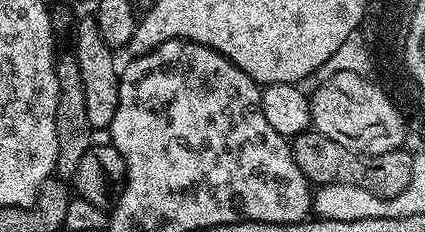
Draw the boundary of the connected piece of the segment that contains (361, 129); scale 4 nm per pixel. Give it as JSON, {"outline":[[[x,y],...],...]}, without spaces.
{"outline":[[[333,74],[333,78],[329,78],[329,82],[320,84],[314,89],[315,96],[313,92],[310,97],[311,122],[314,131],[325,134],[325,138],[333,138],[333,142],[341,142],[341,146],[361,154],[372,156],[396,151],[402,145],[399,143],[403,140],[403,116],[400,109],[397,108],[391,112],[391,104],[387,104],[387,100],[383,100],[383,96],[379,96],[379,92],[375,92],[375,88],[371,88],[371,84],[363,84],[363,78],[359,80],[360,77],[361,74],[355,76]]]}

